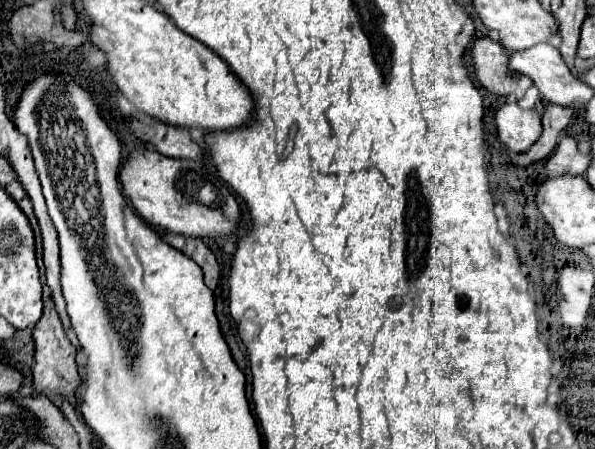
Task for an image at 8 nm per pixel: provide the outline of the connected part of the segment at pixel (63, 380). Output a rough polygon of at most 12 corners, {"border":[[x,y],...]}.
{"border":[[44,289],[32,329],[33,388],[60,401],[76,393],[76,347]]}

